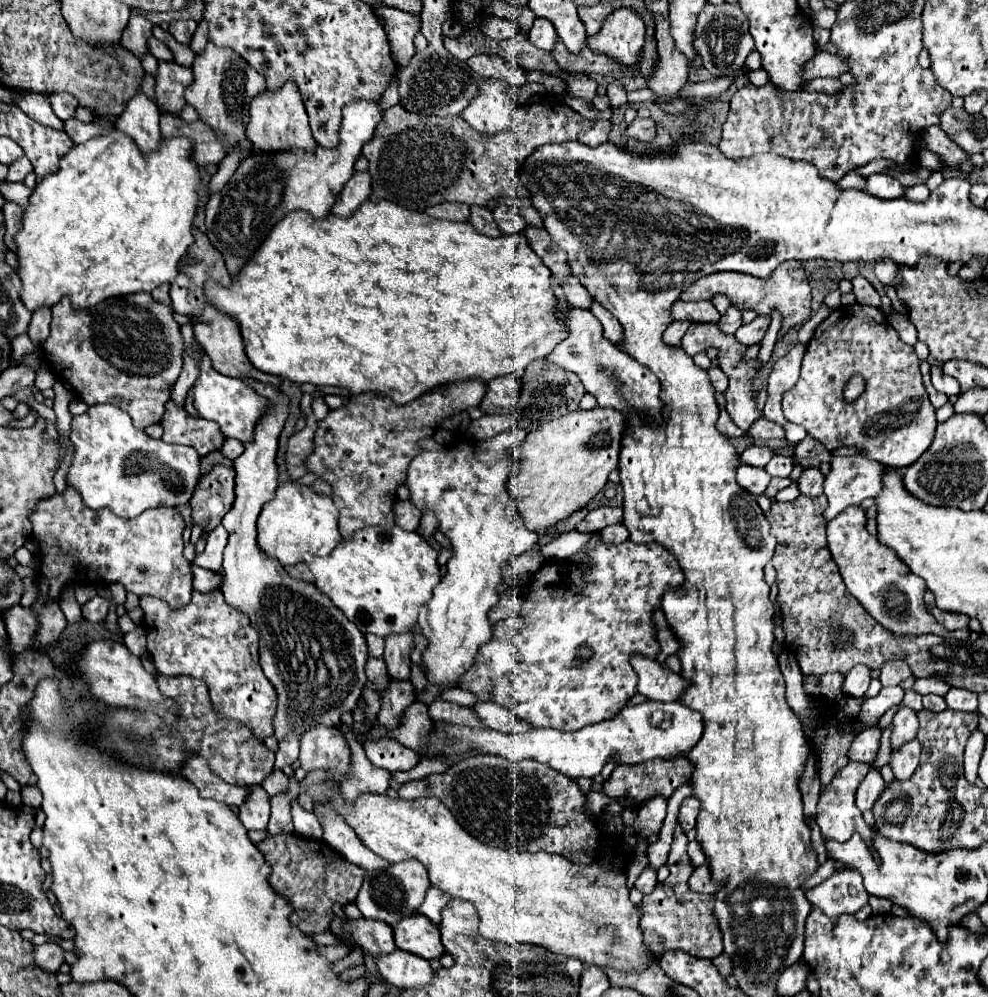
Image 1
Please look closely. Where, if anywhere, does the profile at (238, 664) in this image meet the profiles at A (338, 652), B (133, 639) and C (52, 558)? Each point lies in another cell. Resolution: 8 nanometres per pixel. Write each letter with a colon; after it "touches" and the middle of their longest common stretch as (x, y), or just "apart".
A: touches (257, 653)
B: touches (146, 638)
C: touches (167, 602)

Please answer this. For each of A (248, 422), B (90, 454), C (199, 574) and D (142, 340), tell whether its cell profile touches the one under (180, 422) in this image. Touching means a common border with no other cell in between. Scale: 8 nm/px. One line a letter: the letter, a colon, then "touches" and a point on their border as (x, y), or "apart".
A: touches (215, 423)
B: touches (182, 444)
C: apart
D: touches (164, 409)

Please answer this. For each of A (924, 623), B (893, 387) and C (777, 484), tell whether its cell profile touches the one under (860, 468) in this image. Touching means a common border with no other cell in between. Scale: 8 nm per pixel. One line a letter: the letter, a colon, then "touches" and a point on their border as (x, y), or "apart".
A: touches (842, 511)
B: touches (874, 460)
C: apart

